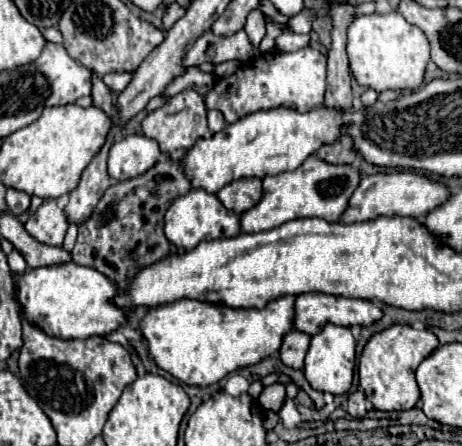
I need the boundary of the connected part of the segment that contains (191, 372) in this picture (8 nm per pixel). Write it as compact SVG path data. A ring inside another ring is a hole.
M294 297L270 301L264 309L230 309L192 299L180 299L150 309L140 321L140 333L146 339L150 359L174 379L208 387L232 371L260 363L280 349L282 337L292 329Z

